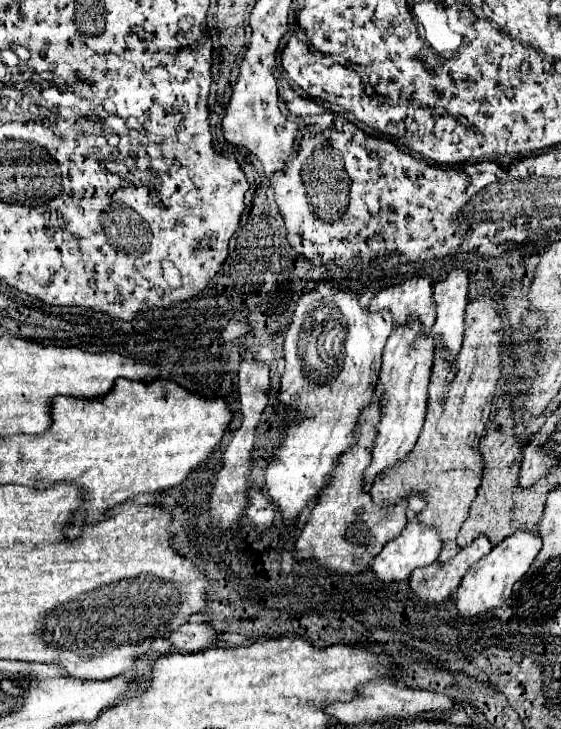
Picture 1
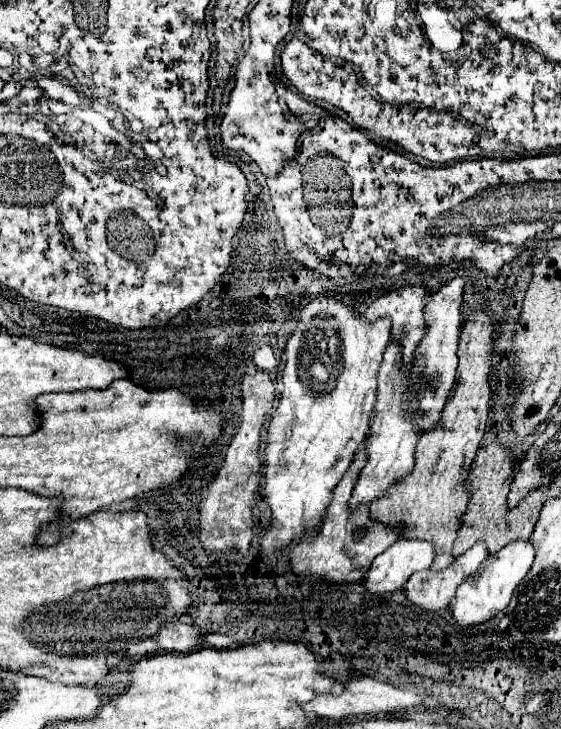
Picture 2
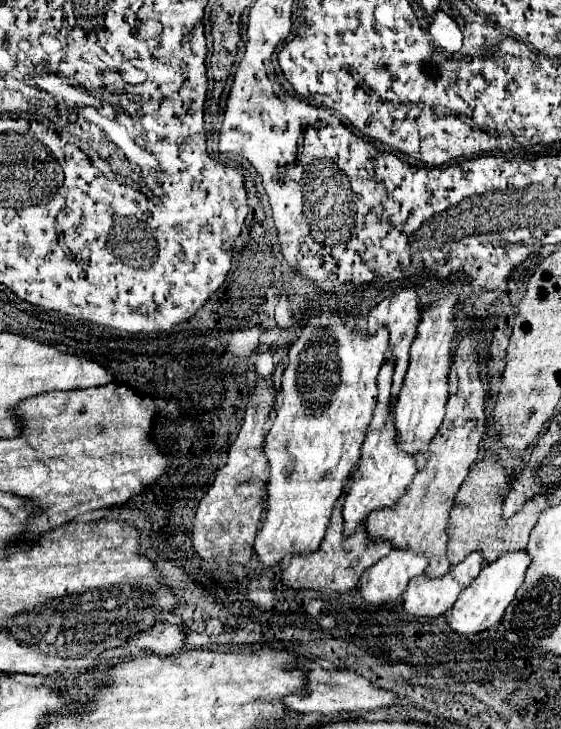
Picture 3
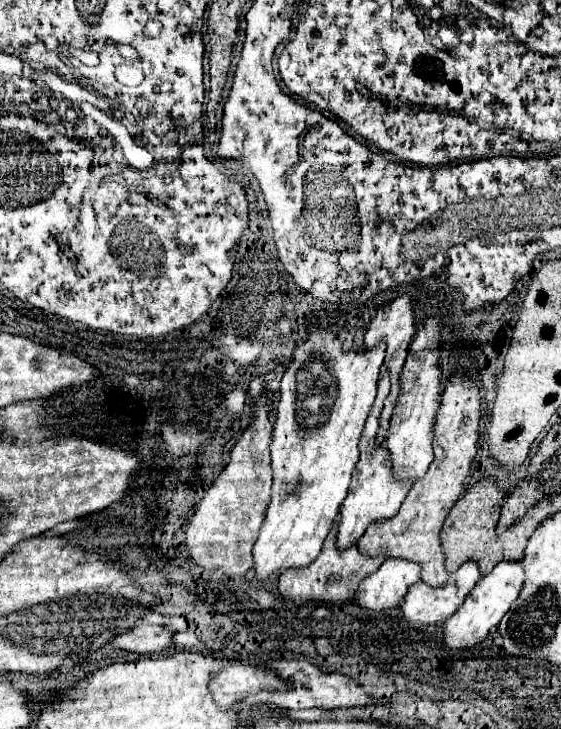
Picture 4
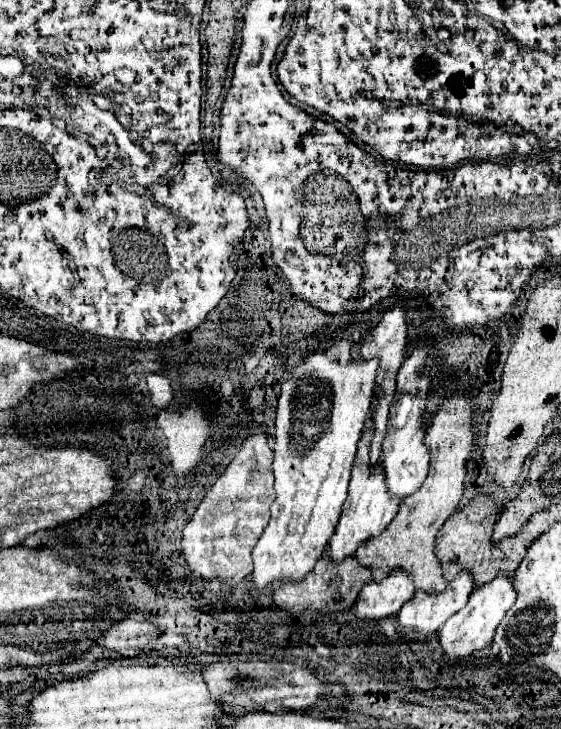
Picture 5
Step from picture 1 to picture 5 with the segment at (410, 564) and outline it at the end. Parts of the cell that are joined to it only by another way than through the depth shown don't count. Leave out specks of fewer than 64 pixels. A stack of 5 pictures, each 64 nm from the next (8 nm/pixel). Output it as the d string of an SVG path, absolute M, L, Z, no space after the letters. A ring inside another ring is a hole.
M392 568L382 580L374 580L360 590L352 610L360 618L384 618L396 614L406 600L414 594L412 576L408 572Z

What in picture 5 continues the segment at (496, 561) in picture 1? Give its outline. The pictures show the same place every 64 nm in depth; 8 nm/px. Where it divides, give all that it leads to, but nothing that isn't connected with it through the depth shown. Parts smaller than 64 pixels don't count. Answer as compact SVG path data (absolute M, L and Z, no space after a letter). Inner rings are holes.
M504 572L496 574L488 584L482 584L480 588L474 588L470 594L468 604L456 612L452 618L446 620L446 624L440 628L440 644L448 658L468 658L472 652L488 646L494 638L494 632L504 618L504 614L512 608L516 602L516 588L514 578L506 576Z

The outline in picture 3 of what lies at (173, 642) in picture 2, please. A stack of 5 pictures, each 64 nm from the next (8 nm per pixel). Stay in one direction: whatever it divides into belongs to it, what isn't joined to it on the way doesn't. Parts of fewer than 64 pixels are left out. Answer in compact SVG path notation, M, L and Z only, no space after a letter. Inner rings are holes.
M160 622L154 628L136 634L130 644L144 648L148 652L154 654L164 654L164 656L172 656L184 650L186 644L186 630L182 630L176 624L168 624L168 622Z

